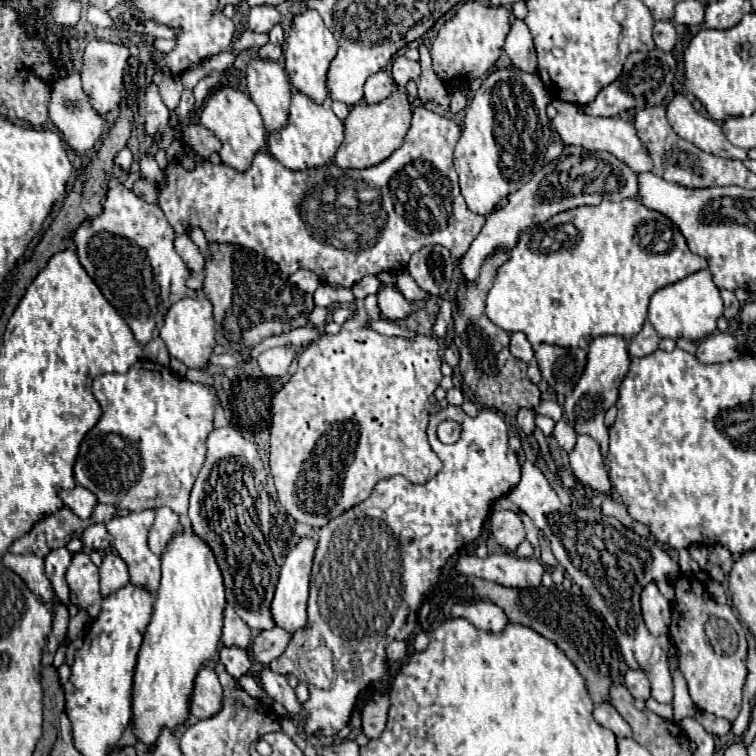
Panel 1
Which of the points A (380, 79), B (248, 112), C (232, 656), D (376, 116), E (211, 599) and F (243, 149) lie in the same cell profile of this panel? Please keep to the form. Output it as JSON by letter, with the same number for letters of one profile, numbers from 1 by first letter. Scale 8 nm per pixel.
{"A":1,"B":2,"C":3,"D":4,"E":5,"F":2}

